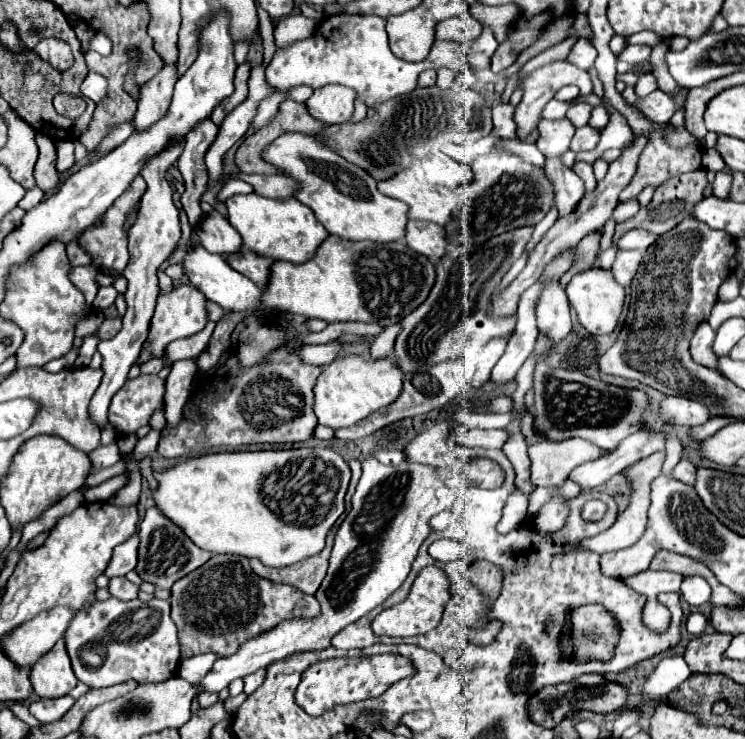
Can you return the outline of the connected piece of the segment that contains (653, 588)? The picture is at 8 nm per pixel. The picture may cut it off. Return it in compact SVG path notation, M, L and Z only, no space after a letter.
M642 571L638 575L628 577L624 583L630 585L634 591L644 593L646 597L656 597L658 593L678 593L682 585L682 575L672 571Z

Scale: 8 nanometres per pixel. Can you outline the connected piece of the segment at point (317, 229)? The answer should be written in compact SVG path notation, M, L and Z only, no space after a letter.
M252 192L249 194L238 194L226 199L228 207L228 221L234 229L242 235L244 245L264 257L270 257L274 261L284 259L290 263L304 263L312 259L320 243L328 237L328 231L324 225L314 217L312 209L290 199L271 199L262 197Z

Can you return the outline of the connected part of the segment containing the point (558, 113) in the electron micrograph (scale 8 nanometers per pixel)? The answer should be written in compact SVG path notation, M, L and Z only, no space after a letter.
M552 99L552 101L544 107L542 119L564 119L570 105L572 105L570 101L556 101L556 99Z

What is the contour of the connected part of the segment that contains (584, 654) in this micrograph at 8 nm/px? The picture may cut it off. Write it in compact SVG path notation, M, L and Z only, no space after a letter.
M584 605L572 613L574 657L606 661L612 657L618 635L616 619L602 605Z

